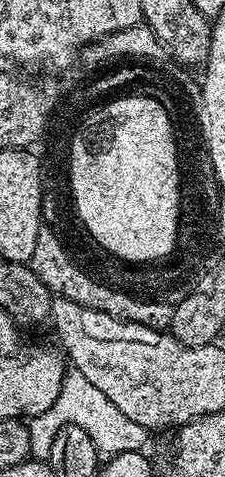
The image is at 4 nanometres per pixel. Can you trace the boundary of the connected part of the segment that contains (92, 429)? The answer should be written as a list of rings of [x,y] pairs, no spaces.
[[[72,368],[66,371],[59,399],[55,400],[55,404],[47,412],[30,419],[27,425],[31,436],[31,456],[37,460],[49,458],[55,436],[67,426],[81,427],[83,432],[95,440],[98,451],[107,456],[127,451],[142,451],[149,438],[149,432],[142,425],[128,419],[91,380],[87,380],[82,373]]]

